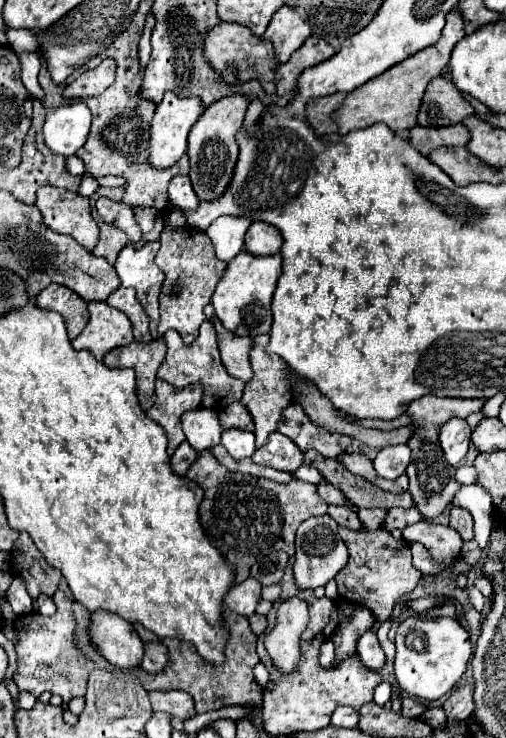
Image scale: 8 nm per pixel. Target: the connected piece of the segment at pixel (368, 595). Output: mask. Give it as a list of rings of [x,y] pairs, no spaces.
[[[340,528],[338,534],[348,548],[348,564],[334,578],[340,598],[344,602],[374,610],[378,622],[388,620],[394,604],[402,600],[404,594],[414,590],[422,578],[422,574],[418,574],[418,570],[414,570],[410,562],[410,546],[404,540],[394,540],[394,536],[386,528],[378,528],[372,532],[352,532],[348,528]]]

